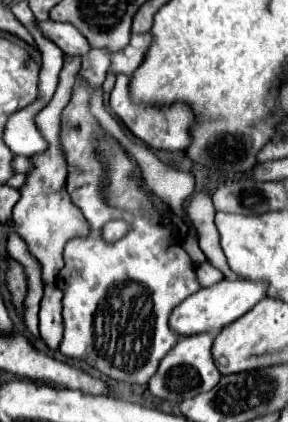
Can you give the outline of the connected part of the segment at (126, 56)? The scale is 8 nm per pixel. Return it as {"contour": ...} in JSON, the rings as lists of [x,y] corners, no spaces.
{"contour":[[[150,32],[146,34],[132,34],[130,44],[118,52],[112,54],[112,66],[110,70],[116,74],[134,74],[136,68],[140,68],[140,64],[146,58],[146,50],[150,46]]]}

